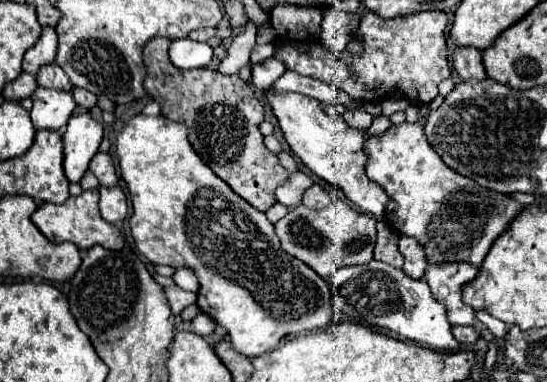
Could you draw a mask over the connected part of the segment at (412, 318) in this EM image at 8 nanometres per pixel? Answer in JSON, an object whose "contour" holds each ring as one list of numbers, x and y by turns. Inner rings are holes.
{"contour":[[370,261,366,265,352,265,338,269,330,277,332,307,346,313,350,319,388,329,406,341,420,343,434,351,458,351,460,343,452,335,446,307,440,305,424,281,410,279,402,269,396,269,384,261]]}

